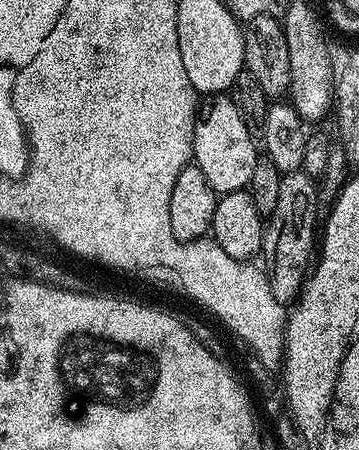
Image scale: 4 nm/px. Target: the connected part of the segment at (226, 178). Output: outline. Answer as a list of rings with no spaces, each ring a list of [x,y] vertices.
[[[229,94],[205,96],[195,113],[193,162],[208,177],[208,185],[219,196],[233,191],[245,191],[252,181],[252,169],[256,169],[260,158],[260,147],[255,136],[250,134],[240,109],[236,109]]]

